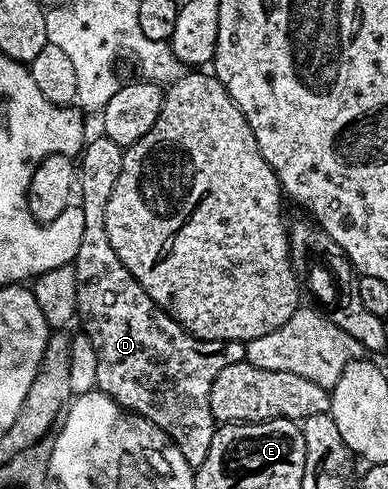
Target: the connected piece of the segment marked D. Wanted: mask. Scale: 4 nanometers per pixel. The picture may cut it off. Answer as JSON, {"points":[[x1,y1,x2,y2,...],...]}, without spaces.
{"points":[[104,136,90,137,79,155,79,205,85,227,83,241,76,246,77,259,71,263,77,277,77,318,81,322,80,329,98,356,96,389,111,396,111,400,118,402,124,410,143,416,152,426,158,426,173,440,179,452,183,452,187,464,196,468,207,460,207,448,211,448,215,429,215,419,209,411,211,384,223,368,245,361,245,343,235,340,204,342,194,334,188,334,166,310,151,300,151,296,147,296,147,292,143,292,135,276,131,276,119,256,115,256,115,248,111,248,111,240,107,240,105,213,107,200,111,200,111,192,115,189,115,180,119,180,123,168,124,155,122,146]]}

